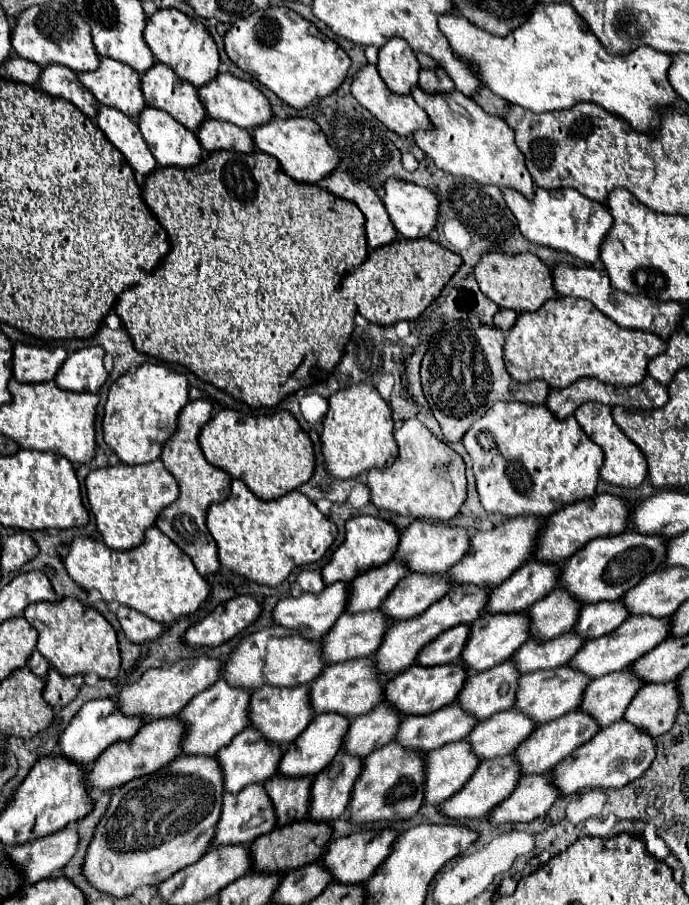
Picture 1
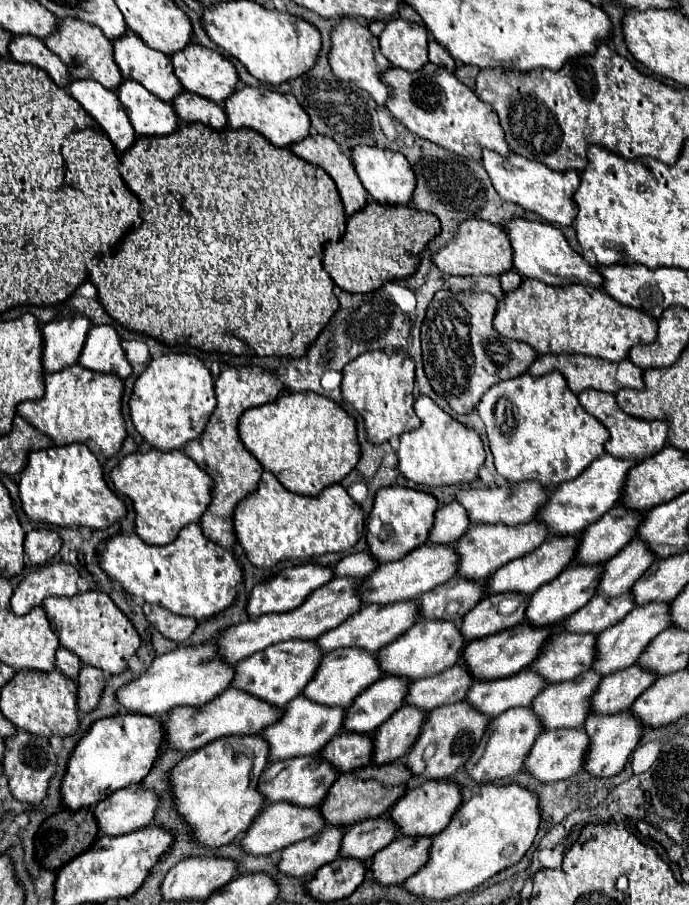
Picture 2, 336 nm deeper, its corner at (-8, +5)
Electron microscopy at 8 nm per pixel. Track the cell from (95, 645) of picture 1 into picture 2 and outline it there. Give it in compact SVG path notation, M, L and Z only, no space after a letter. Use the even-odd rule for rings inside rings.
M90 590L72 598L50 596L44 600L44 610L48 614L50 626L60 638L60 644L74 652L82 664L90 664L108 674L122 674L128 666L128 660L140 648L140 636L136 628L106 592Z

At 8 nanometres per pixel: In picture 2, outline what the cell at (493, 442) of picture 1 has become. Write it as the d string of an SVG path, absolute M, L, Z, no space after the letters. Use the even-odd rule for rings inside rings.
M556 370L552 374L544 374L540 378L532 378L528 372L522 374L522 376L516 376L516 378L508 378L508 380L502 380L498 384L494 384L480 400L478 404L478 412L480 412L480 418L484 420L484 426L486 426L486 434L488 434L488 442L490 442L490 450L492 450L492 456L494 456L494 464L496 464L496 470L498 474L502 474L508 482L524 482L524 480L538 480L542 482L542 486L556 486L560 482L566 482L566 480L572 480L576 478L584 468L590 466L592 460L596 460L598 456L604 454L604 442L610 438L608 430L596 420L592 418L592 414L588 414L580 402L578 402L578 396L572 394L572 390L568 390L568 384L564 382L564 376L560 376Z

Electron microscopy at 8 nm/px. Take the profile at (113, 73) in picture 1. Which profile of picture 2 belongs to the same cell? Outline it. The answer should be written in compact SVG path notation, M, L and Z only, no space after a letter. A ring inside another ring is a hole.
M60 18L56 26L56 34L44 38L44 44L48 50L52 50L60 60L68 66L68 72L72 78L92 78L98 80L104 88L116 90L122 82L122 74L112 58L112 42L104 36L104 32L98 26L86 24L76 18Z

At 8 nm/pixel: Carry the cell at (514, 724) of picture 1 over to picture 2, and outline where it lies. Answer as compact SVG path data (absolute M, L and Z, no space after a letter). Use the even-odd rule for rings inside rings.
M588 670L572 682L556 682L536 696L532 708L540 716L546 730L584 728L588 714L588 698L600 684L600 674Z

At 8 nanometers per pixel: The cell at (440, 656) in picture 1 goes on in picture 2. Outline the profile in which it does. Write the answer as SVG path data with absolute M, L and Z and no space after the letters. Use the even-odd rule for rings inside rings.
M504 592L504 594L490 594L484 600L480 600L462 620L462 636L466 640L484 638L502 630L508 630L516 624L524 622L524 610L526 610L526 596L518 594L520 606L512 614L500 614L498 602L504 598L516 598L516 592Z

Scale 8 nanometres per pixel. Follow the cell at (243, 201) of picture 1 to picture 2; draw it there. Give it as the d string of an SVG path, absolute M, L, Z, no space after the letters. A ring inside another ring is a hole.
M192 122L180 124L178 130L168 136L138 136L130 150L126 150L120 158L120 174L126 186L132 190L132 194L136 194L142 204L140 220L132 226L132 234L126 234L122 238L120 248L116 248L112 256L102 256L96 260L94 266L88 268L88 280L96 286L102 308L114 320L118 320L132 332L152 336L168 346L188 344L206 352L232 352L244 356L256 354L300 358L302 354L306 354L308 344L316 340L320 330L338 310L338 298L332 292L334 282L322 268L322 246L328 240L340 240L346 230L346 214L336 192L336 184L324 170L312 166L310 162L304 162L288 148L272 146L266 138L262 138L262 134L252 128L232 130L230 126L226 126L224 130L212 130L210 126Z

